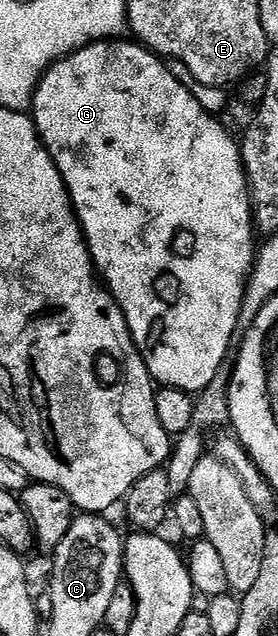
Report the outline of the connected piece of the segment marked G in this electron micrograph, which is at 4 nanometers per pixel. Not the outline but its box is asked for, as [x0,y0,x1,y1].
[33,40,257,392]

